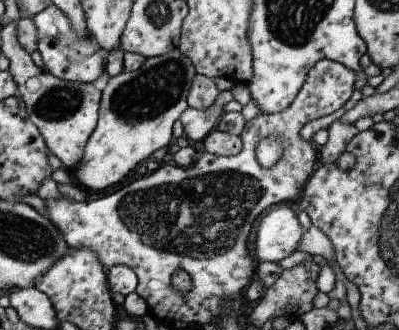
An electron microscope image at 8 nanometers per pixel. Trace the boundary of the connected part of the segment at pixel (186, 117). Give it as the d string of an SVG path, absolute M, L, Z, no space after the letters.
M231 89L219 91L215 102L205 110L197 110L187 107L180 116L183 125L183 136L189 140L204 140L204 138L215 128L218 120L223 114L223 106L230 100L233 100Z

